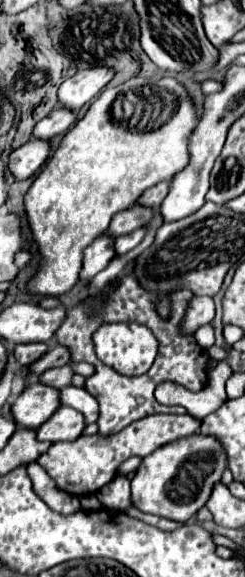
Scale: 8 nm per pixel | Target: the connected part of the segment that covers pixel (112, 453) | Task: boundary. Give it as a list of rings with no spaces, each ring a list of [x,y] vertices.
[[[189,413],[184,415],[149,415],[139,421],[133,421],[123,431],[109,435],[109,437],[81,435],[79,439],[75,439],[71,443],[53,443],[47,449],[47,453],[43,453],[37,461],[53,477],[53,481],[57,483],[59,489],[63,489],[71,495],[89,495],[89,493],[97,493],[103,485],[107,485],[117,475],[119,465],[125,459],[129,459],[131,455],[145,457],[171,441],[199,433],[200,427],[201,421]]]

